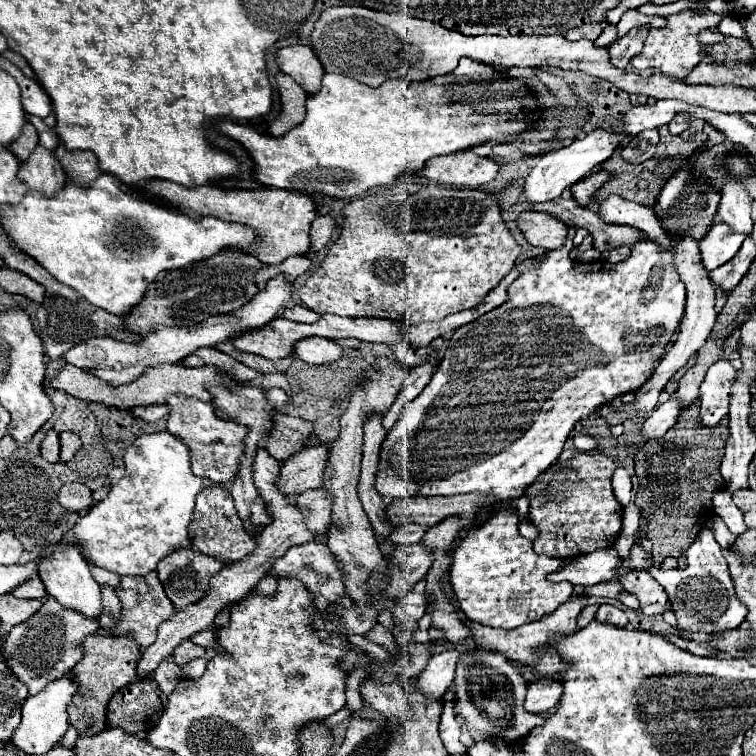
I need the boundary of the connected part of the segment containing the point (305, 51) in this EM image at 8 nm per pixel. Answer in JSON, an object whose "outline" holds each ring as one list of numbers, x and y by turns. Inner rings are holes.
{"outline":[[291,45,283,47,275,53,277,65,283,73,291,75,307,93,317,93,321,87,321,77,323,77,323,67,311,47,307,45]]}

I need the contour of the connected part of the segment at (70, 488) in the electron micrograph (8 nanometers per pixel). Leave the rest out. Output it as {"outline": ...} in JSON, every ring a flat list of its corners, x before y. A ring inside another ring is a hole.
{"outline":[[67,483,67,485,63,485,61,491,59,491,57,501,59,501,61,507,65,507,69,511,85,511,93,503,89,487,85,487,83,483]]}

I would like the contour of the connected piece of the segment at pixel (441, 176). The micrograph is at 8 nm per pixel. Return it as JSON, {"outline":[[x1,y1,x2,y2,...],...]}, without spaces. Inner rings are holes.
{"outline":[[461,151,461,153,429,159,425,167,417,171,417,175,443,185,477,189,493,181,497,175,497,169,499,167,495,161,479,157,471,151]]}

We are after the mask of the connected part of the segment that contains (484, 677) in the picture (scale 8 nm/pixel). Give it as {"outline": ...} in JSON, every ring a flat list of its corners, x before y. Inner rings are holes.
{"outline":[[473,649,461,655,455,677,455,693,457,693,455,709,473,727,487,729,489,735,495,737,499,745,513,743,525,737,533,727,545,723,543,717,527,713,523,709,525,691,527,691,525,679,517,671,517,667,509,663,503,655,481,649]]}

